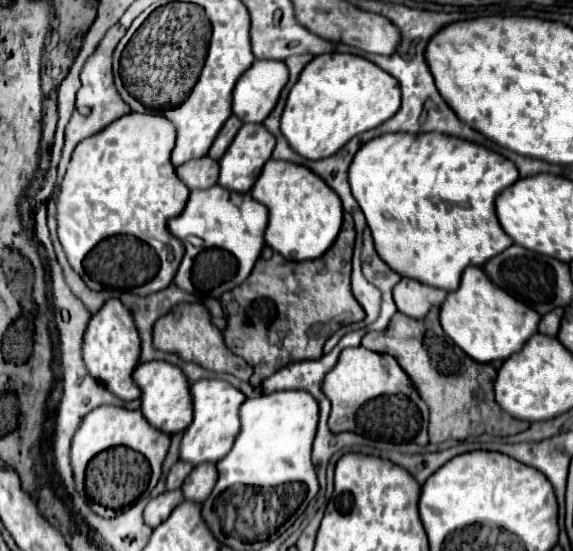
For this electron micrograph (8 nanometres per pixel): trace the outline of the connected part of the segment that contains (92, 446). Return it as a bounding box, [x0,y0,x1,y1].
[71,405,169,495]

